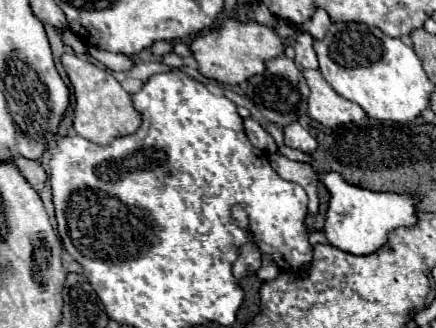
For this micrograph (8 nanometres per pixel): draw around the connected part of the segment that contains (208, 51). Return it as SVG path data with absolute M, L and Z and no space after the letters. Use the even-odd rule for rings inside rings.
M226 20L220 28L210 30L198 36L190 44L194 58L198 60L198 68L206 78L218 80L222 84L242 84L250 76L264 74L266 62L284 54L282 38L268 26L262 26L254 20L240 24L236 20Z

